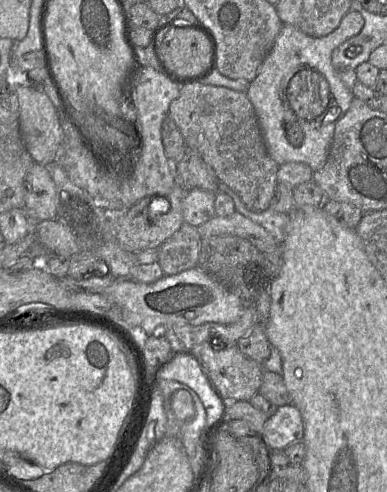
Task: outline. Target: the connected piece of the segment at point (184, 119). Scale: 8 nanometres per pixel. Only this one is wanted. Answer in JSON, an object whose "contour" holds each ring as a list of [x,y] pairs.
{"contour":[[[201,83],[182,85],[178,97],[169,105],[168,115],[179,128],[186,148],[197,152],[249,210],[263,212],[270,208],[279,165],[267,152],[246,93]]]}

